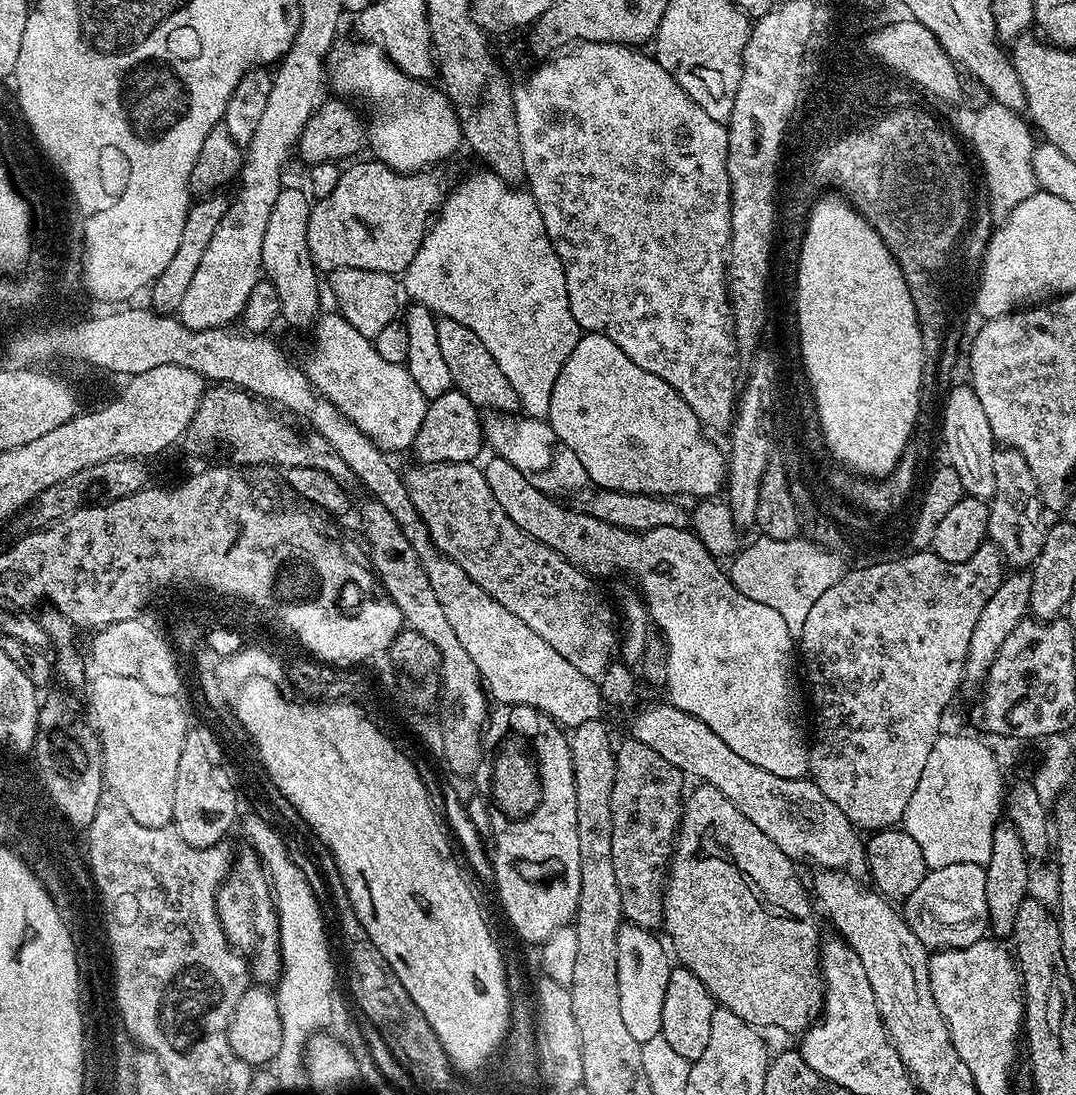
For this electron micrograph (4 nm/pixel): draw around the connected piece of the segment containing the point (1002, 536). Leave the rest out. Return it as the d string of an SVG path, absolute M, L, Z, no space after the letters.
M997 447L994 454L994 494L988 504L987 539L996 545L1005 565L1024 570L1035 564L1046 531L1044 516L1046 509L1040 500L1034 474L1030 474L1030 466L1026 466L1026 458L1013 448Z

